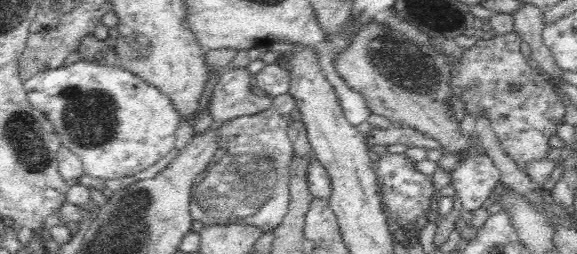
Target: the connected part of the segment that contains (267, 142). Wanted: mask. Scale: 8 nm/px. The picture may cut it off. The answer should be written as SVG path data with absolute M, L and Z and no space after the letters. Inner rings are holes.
M288 93L270 102L270 108L230 120L218 129L217 159L193 185L189 205L194 221L200 221L204 226L249 223L264 232L275 230L286 216L289 167L293 158L288 125L298 116L299 110Z

